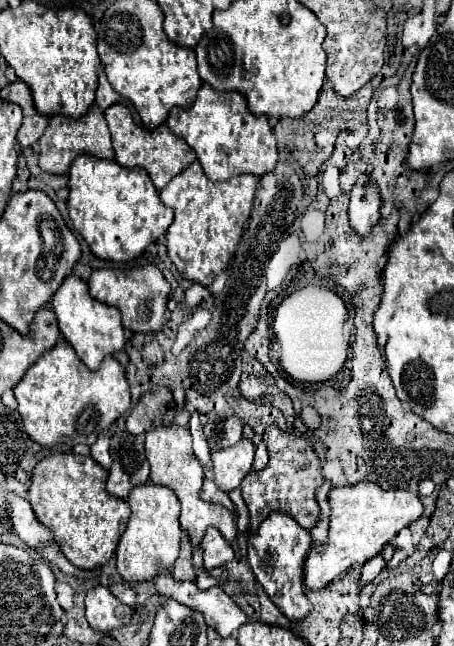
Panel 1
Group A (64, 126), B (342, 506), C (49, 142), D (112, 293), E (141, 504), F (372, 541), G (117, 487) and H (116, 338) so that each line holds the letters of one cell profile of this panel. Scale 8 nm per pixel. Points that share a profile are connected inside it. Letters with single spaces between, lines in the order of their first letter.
A C
B F
D
E
G
H

